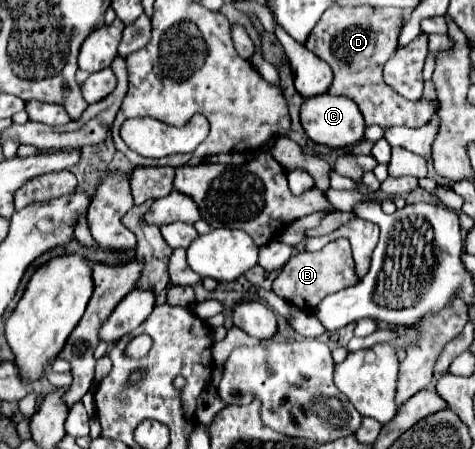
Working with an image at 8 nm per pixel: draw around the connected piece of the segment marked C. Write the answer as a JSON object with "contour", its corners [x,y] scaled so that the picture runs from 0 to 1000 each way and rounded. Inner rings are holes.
{"contour":[[[686,205],[682,214],[657,214],[657,223],[640,223],[632,241],[632,267],[653,312],[661,312],[665,321],[686,321],[695,330],[741,325],[766,303],[766,267],[758,258],[758,245],[728,214],[699,214]]]}

